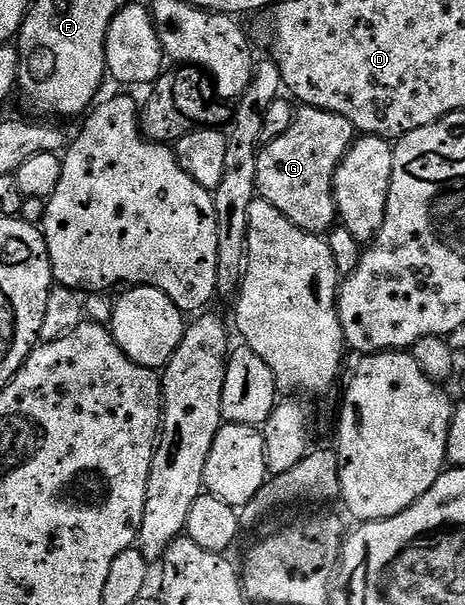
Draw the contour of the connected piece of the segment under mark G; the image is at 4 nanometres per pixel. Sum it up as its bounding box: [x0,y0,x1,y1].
[258,106,356,237]

